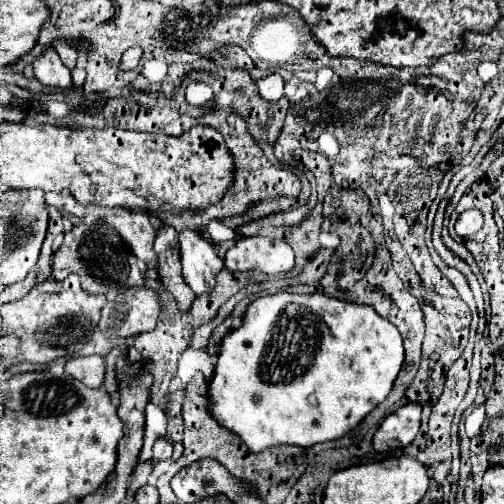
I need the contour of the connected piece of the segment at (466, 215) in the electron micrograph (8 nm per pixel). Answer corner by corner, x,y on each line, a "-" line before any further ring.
469,209
469,211
463,211
455,223
455,231
457,235
465,237
465,235
473,235
477,233
479,229
483,227
483,215
479,209

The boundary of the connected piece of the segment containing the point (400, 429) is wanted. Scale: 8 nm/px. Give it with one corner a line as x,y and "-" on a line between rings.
407,403
399,407
377,429
373,437
375,451
407,447
419,433
419,423
421,423
421,405
419,403

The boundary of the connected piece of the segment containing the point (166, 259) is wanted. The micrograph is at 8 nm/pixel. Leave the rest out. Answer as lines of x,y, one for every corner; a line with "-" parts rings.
163,225
155,239
155,253
159,255
159,279
163,281
165,289
173,295
177,309
181,313
189,311
193,305
193,291
185,285
181,277
181,263
179,263
179,233
173,227

